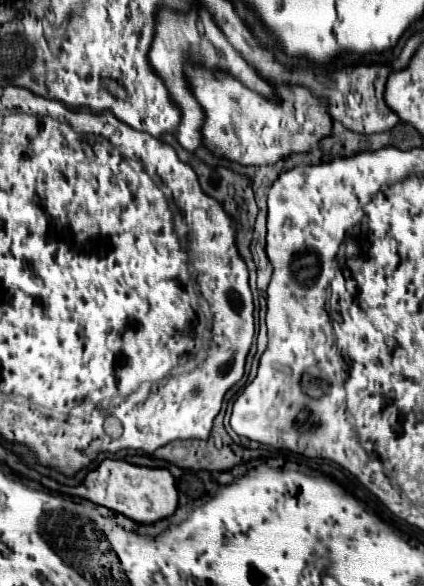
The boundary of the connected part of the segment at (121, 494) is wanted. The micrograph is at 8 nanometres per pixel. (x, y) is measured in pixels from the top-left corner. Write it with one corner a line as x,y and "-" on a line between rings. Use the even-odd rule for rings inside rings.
104,460
100,468
86,474
86,480
76,488
76,496
124,514
138,524
154,524
162,518
168,518
178,506
176,482
168,470
134,466
124,460

